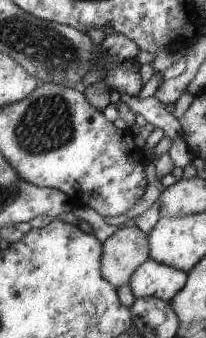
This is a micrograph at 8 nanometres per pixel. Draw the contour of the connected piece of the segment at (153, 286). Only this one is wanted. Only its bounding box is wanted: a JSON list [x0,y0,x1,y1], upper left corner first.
[129,259,188,301]

